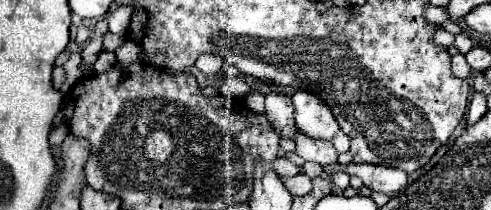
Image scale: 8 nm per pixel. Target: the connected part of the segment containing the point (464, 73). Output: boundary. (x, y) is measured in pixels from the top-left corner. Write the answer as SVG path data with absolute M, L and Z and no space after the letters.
M456 54L452 56L452 74L458 76L458 78L468 78L470 76L470 66L466 62L466 58L462 54Z

